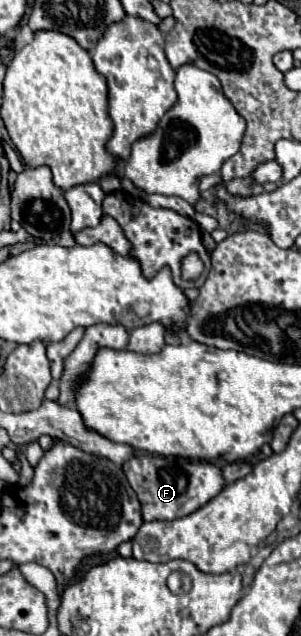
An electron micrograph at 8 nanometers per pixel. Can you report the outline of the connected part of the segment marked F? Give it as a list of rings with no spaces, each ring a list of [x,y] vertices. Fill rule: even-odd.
[[[141,454],[133,456],[123,464],[125,476],[129,476],[129,484],[135,490],[143,520],[175,520],[193,514],[203,504],[207,504],[215,494],[219,494],[227,482],[223,482],[223,472],[219,466],[197,460],[191,462],[187,458],[175,458],[175,456],[153,456],[153,454]]]

